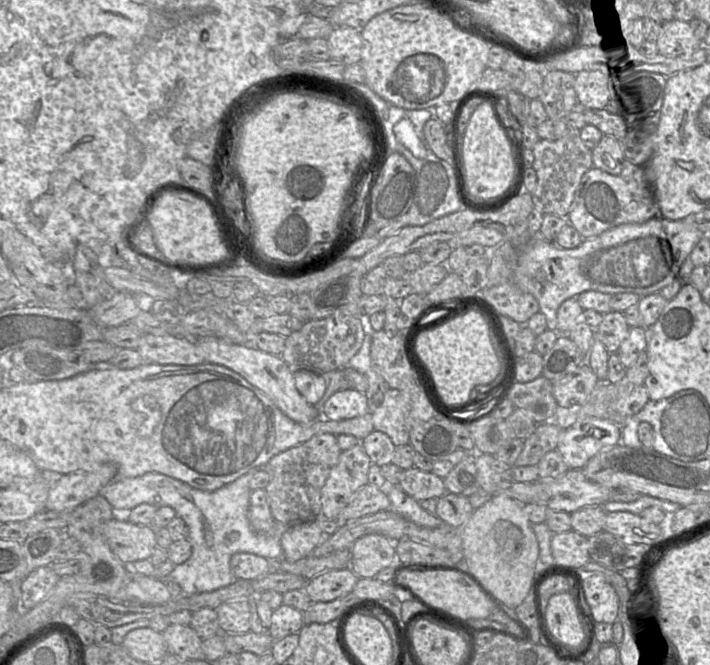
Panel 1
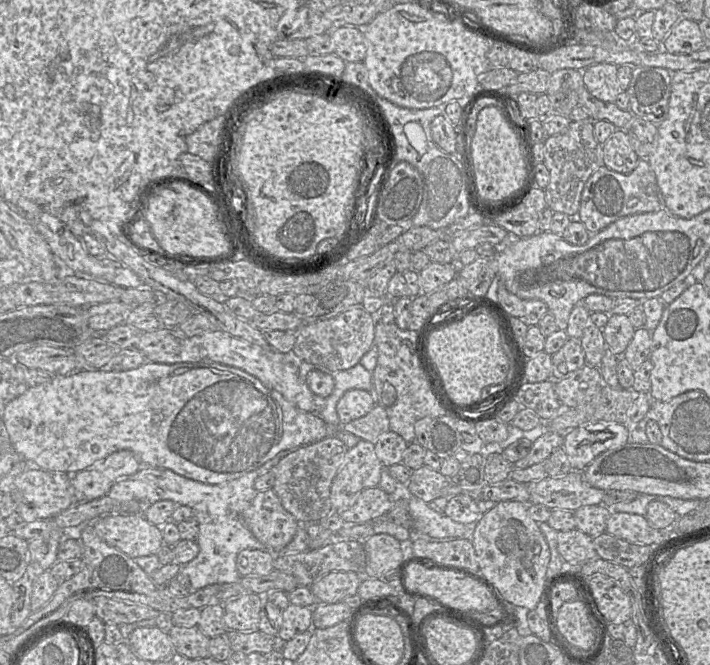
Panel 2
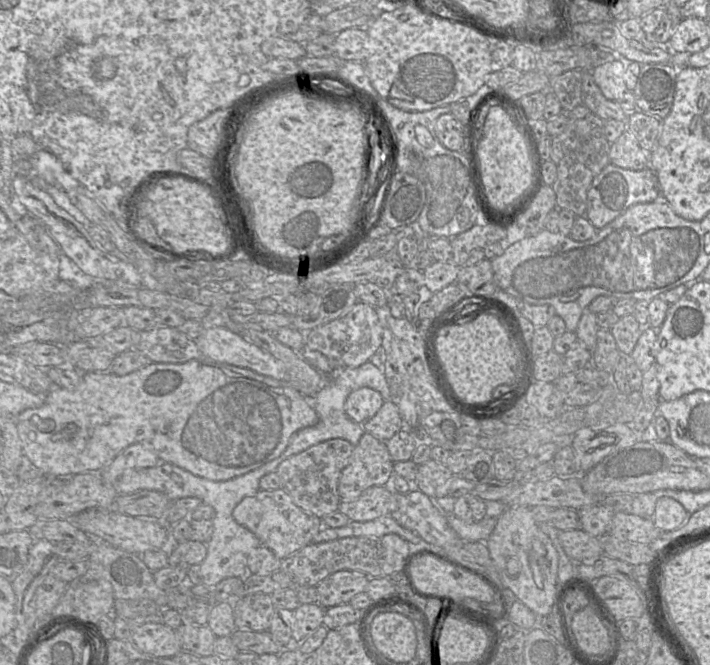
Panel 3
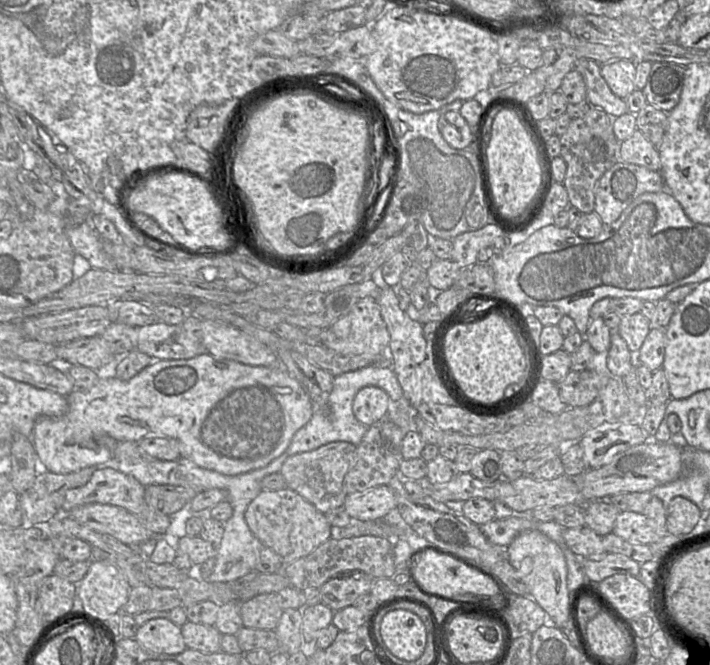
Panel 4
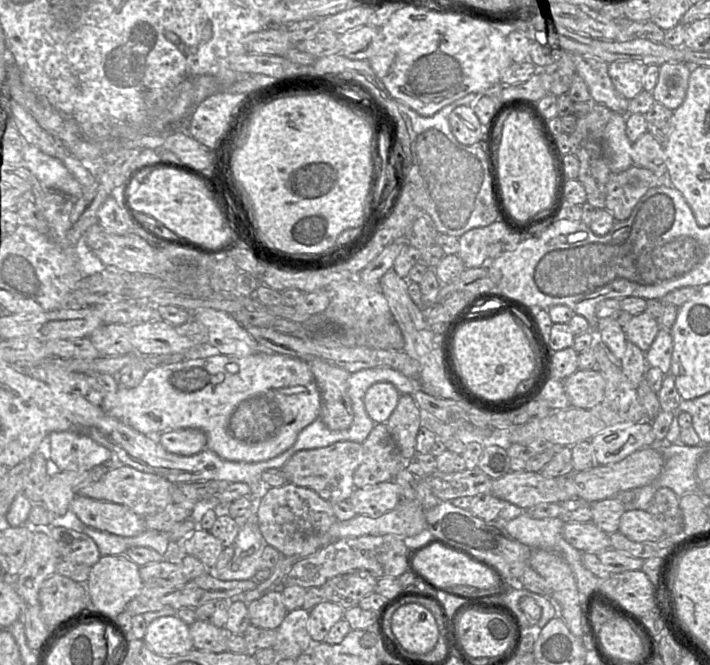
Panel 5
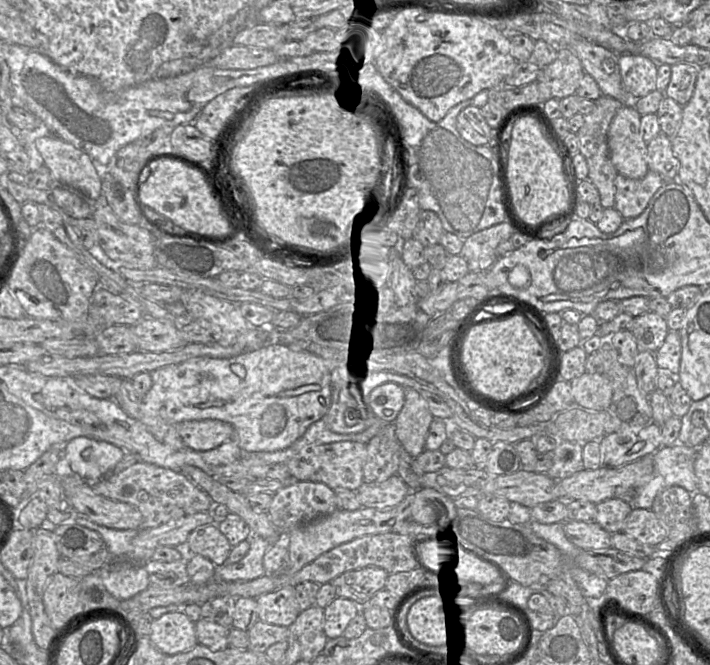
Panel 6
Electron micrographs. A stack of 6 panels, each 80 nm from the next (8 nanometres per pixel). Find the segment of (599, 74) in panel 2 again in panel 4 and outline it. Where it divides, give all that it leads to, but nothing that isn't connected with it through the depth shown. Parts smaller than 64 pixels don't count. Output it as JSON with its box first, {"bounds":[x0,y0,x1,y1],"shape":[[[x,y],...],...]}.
{"bounds":[601,60,636,99],"shape":[[[613,60],[602,64],[601,75],[611,91],[625,99],[635,91],[636,63],[629,60]]]}

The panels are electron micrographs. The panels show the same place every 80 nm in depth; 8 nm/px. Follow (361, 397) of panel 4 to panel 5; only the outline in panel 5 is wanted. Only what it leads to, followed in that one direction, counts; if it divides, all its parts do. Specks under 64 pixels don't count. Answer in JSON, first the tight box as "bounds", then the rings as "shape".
{"bounds":[364,382,401,424],"shape":[[[389,382],[373,384],[365,393],[364,404],[375,424],[386,423],[395,410],[401,393]]]}

